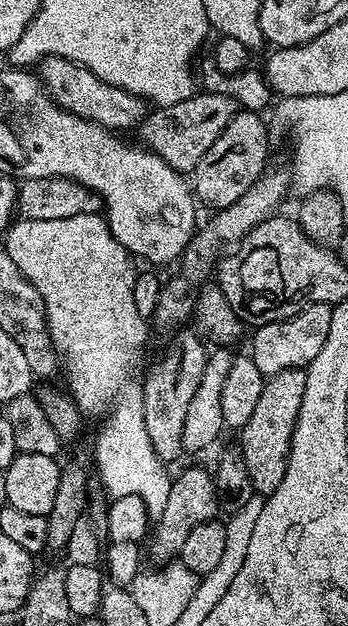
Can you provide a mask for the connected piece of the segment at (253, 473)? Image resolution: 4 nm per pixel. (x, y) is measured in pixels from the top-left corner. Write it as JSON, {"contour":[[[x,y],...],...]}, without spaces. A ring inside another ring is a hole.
{"contour":[[[303,369],[283,370],[265,377],[262,396],[246,424],[238,431],[238,445],[246,472],[250,474],[255,493],[273,494],[286,476],[288,453],[292,447],[292,433],[298,420],[298,408],[302,406],[302,392],[306,390],[306,373]]]}

